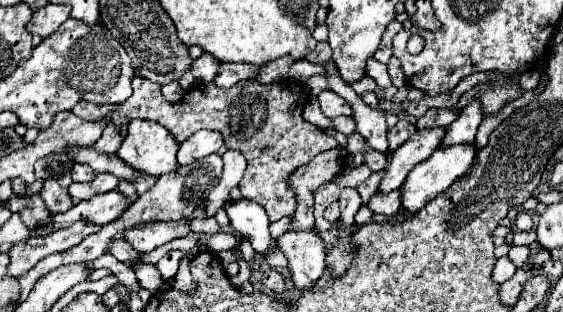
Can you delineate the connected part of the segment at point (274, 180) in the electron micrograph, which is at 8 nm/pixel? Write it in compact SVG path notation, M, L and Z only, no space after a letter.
M135 77L131 85L133 95L125 103L98 105L79 101L71 109L71 113L83 121L111 117L109 123L117 127L131 119L151 119L161 123L167 131L171 131L177 143L183 143L201 129L215 129L223 133L225 145L229 149L241 151L247 159L247 169L239 183L241 195L245 199L255 199L267 211L269 221L289 217L295 211L295 193L287 187L289 173L293 173L299 165L311 161L317 153L337 145L333 137L327 137L321 129L317 129L301 117L307 93L297 83L291 83L289 89L281 83L263 85L259 81L243 81L231 89L221 89L215 87L214 82L210 82L185 93L185 97L177 103L164 100L161 86L147 79Z

